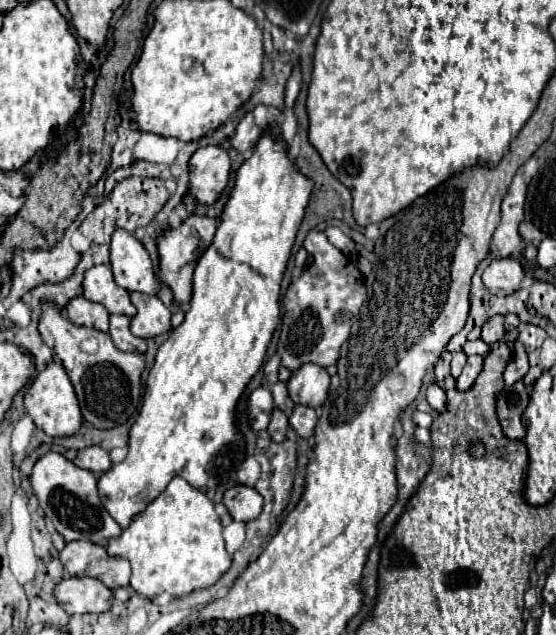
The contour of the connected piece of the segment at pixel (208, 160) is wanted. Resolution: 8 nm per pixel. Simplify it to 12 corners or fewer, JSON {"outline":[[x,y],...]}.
{"outline":[[202,146],[188,170],[190,194],[214,204],[228,184],[228,152]]}

